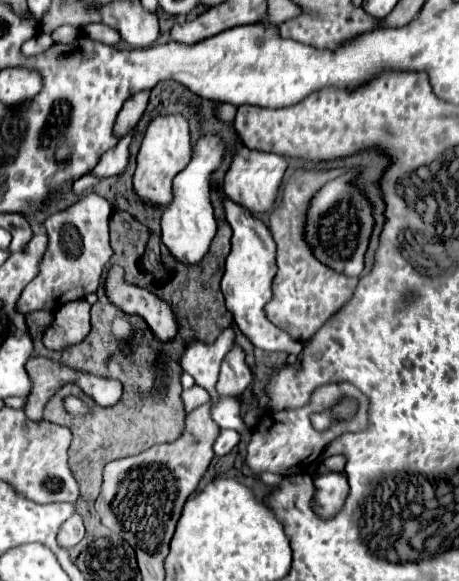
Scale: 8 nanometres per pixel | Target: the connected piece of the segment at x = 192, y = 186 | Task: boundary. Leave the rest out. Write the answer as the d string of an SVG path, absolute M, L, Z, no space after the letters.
M204 136L194 146L190 164L174 180L174 200L166 206L162 214L162 242L168 246L170 254L184 264L200 264L200 260L210 250L216 236L216 220L210 204L210 184L216 168L224 158L224 144L216 136Z

